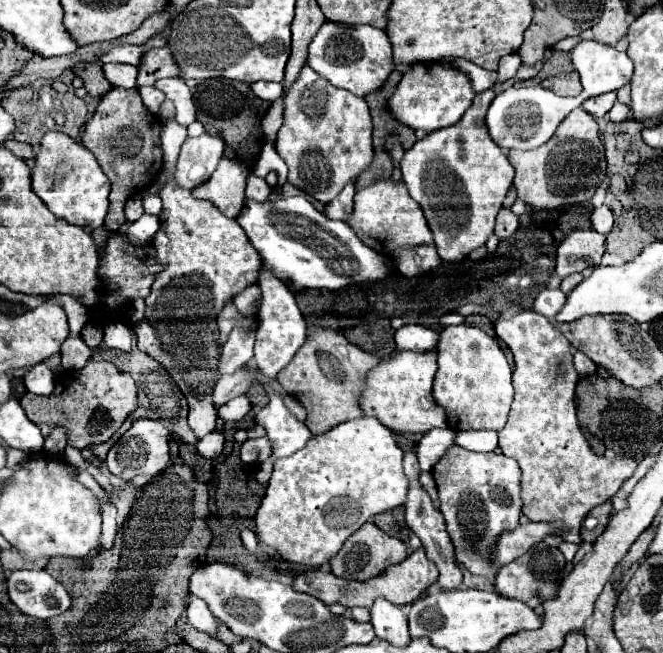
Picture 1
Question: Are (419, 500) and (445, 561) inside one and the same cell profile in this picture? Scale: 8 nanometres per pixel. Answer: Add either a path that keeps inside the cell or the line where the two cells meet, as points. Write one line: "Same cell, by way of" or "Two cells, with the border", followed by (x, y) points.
Same cell, by way of (414, 524), (434, 553)

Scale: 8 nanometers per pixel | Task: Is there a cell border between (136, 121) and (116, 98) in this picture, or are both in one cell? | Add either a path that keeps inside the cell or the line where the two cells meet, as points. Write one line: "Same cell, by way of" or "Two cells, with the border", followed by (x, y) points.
Same cell, by way of (128, 115)

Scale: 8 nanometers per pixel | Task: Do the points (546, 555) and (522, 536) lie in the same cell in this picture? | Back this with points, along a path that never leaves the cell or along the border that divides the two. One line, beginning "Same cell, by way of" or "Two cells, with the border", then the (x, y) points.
Two cells, with the border (498, 568), (516, 561), (533, 545), (544, 541)

